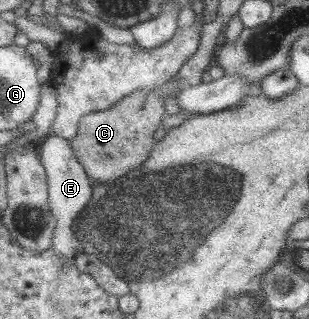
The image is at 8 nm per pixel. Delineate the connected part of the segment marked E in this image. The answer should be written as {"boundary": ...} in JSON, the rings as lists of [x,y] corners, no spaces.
{"boundary":[[[50,134],[41,145],[41,160],[47,171],[49,183],[49,200],[57,219],[57,228],[54,236],[54,246],[58,255],[63,258],[76,258],[83,251],[82,242],[75,236],[74,224],[86,204],[93,198],[93,179],[88,175],[85,167],[76,157],[71,141]]]}

